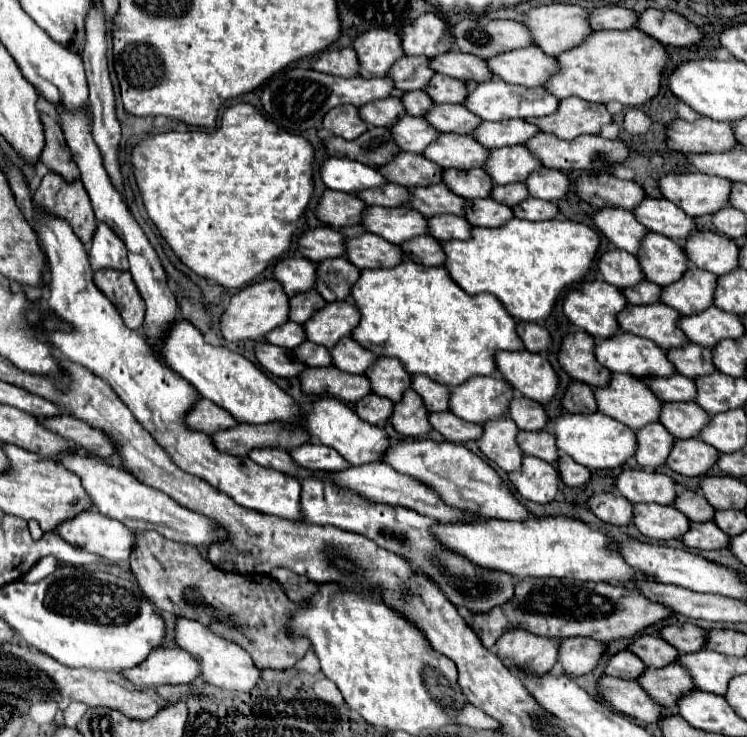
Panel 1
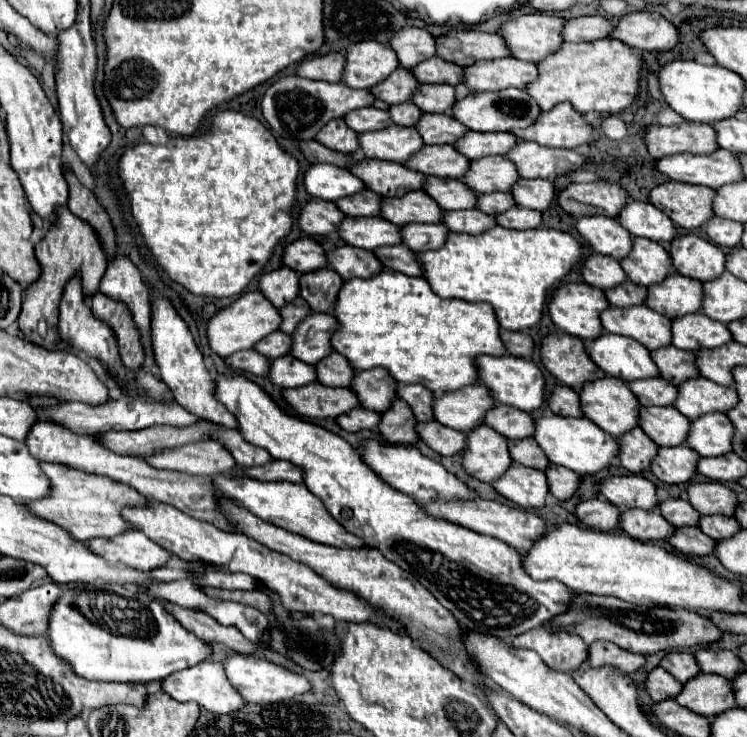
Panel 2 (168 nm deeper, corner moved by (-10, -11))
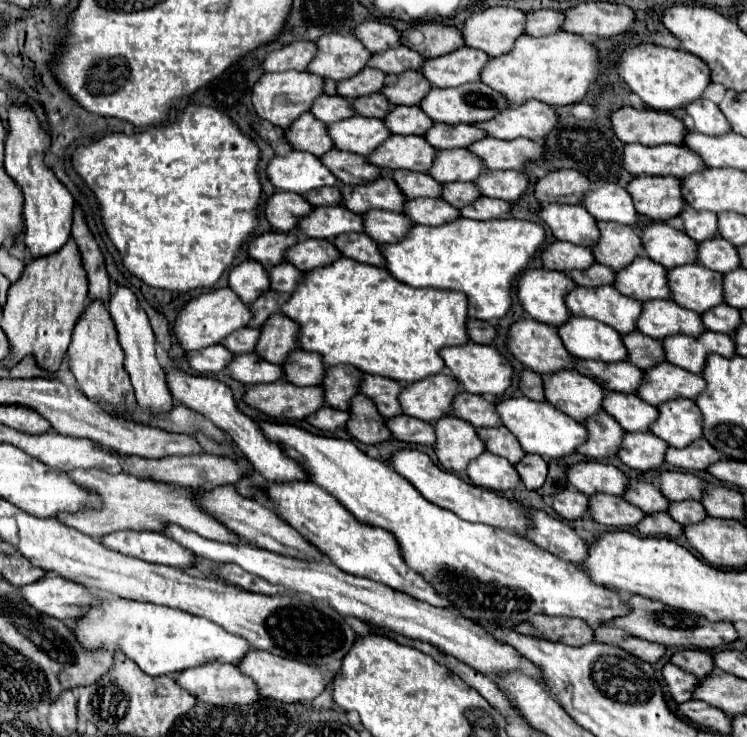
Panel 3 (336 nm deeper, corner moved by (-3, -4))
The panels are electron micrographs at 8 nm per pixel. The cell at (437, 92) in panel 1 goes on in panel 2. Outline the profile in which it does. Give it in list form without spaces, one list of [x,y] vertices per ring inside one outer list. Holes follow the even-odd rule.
[[[419,83],[411,95],[411,103],[415,103],[423,113],[447,113],[455,103],[455,87]]]

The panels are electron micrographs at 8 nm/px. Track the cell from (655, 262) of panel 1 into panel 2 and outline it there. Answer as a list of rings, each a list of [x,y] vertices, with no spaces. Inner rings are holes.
[[[633,237],[631,255],[619,263],[623,271],[627,271],[629,281],[645,287],[651,283],[661,283],[669,273],[673,273],[669,253],[659,243],[651,243],[651,239],[643,237]]]

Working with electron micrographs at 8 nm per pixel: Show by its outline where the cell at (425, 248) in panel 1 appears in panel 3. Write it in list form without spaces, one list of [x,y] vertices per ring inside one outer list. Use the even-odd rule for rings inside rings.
[[[368,234],[336,236],[334,244],[336,244],[336,248],[340,248],[340,252],[344,252],[344,256],[348,256],[356,262],[364,262],[370,266],[384,266],[386,264],[380,244],[374,242]]]

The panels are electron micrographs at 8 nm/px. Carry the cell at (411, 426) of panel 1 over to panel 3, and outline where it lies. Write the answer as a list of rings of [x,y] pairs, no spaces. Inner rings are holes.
[[[364,394],[354,396],[350,408],[350,420],[346,428],[356,440],[364,444],[378,444],[392,436],[386,426],[386,418],[380,416],[376,404]]]

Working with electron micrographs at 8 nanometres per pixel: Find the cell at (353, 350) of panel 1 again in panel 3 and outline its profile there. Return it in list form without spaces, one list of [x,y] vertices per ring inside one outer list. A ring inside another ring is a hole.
[[[294,350],[284,364],[286,380],[290,380],[296,386],[320,386],[324,380],[326,364],[320,354],[316,352],[304,352],[304,350]]]

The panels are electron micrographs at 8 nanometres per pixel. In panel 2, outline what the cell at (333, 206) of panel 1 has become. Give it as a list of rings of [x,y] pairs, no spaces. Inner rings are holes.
[[[311,199],[301,207],[297,225],[307,235],[327,235],[337,231],[341,221],[343,221],[343,213],[337,209],[333,201]]]

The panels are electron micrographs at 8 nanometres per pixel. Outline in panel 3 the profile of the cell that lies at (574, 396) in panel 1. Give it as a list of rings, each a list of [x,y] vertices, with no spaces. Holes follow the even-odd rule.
[[[524,370],[524,372],[522,372],[522,376],[520,376],[520,390],[522,390],[528,398],[532,398],[532,400],[536,400],[536,402],[546,402],[542,376],[536,374],[536,372],[532,372],[532,370]]]

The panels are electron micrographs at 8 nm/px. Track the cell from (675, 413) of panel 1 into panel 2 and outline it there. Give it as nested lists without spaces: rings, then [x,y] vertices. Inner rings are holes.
[[[641,407],[639,427],[661,447],[683,445],[689,421],[675,407]]]

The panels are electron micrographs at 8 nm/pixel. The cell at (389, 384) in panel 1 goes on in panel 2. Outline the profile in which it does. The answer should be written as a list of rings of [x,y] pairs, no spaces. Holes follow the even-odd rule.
[[[373,367],[371,371],[357,371],[349,389],[357,395],[359,407],[383,413],[395,399],[395,387],[395,379],[383,367]]]

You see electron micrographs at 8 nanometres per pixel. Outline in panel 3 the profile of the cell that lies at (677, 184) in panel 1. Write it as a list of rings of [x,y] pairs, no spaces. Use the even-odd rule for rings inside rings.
[[[636,176],[628,184],[628,192],[634,196],[636,210],[658,222],[666,222],[686,208],[682,182],[674,176]]]

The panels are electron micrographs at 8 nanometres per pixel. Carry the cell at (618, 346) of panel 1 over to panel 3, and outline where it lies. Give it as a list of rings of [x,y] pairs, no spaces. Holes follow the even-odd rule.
[[[570,316],[570,320],[558,328],[558,334],[566,350],[580,360],[600,362],[628,360],[628,350],[624,348],[620,334],[604,322]]]

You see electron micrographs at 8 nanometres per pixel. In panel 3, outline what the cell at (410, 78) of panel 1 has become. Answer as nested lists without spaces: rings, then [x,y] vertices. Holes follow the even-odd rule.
[[[368,66],[364,68],[364,72],[360,72],[360,76],[338,82],[336,88],[338,88],[338,94],[344,98],[358,98],[358,96],[382,92],[380,88],[384,88],[384,80],[386,80],[386,74],[382,70]]]

